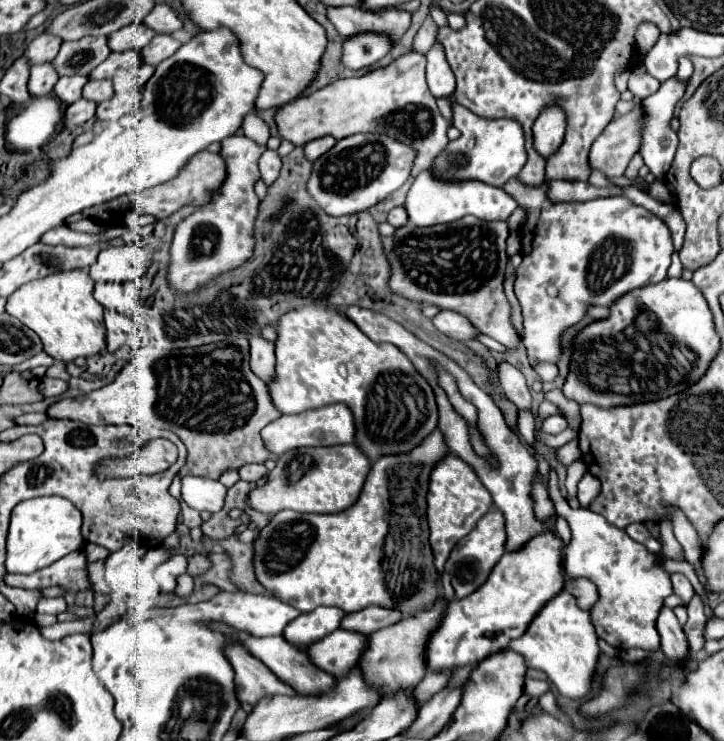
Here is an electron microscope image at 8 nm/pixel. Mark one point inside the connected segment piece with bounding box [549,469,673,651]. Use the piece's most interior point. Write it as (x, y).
(623, 571)

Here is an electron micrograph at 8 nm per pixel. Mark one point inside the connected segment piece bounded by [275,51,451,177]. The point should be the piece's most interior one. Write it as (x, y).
(395, 100)

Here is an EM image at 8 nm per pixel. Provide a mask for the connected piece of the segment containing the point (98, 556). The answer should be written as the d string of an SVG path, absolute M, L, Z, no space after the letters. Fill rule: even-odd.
M87 545L85 547L85 557L87 557L87 565L89 563L93 563L93 561L101 561L101 559L105 559L109 555L109 551L107 549L103 549L103 547L99 547L99 545Z

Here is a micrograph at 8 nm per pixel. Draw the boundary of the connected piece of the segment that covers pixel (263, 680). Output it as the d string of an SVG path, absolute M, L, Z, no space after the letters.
M227 643L223 653L235 671L235 693L239 703L254 706L265 695L291 695L291 687L245 651L245 647Z

